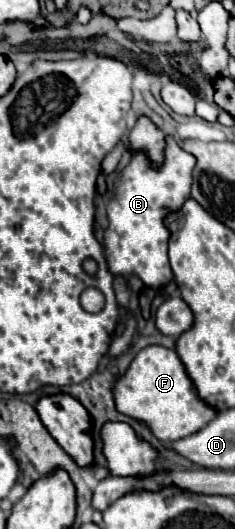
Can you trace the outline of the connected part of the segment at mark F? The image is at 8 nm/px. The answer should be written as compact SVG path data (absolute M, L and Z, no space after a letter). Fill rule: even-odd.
M146 346L136 354L130 368L114 386L114 400L118 412L144 420L156 438L162 442L174 442L192 432L198 432L208 424L218 412L214 406L206 404L194 388L192 378L188 376L178 352L164 346Z

